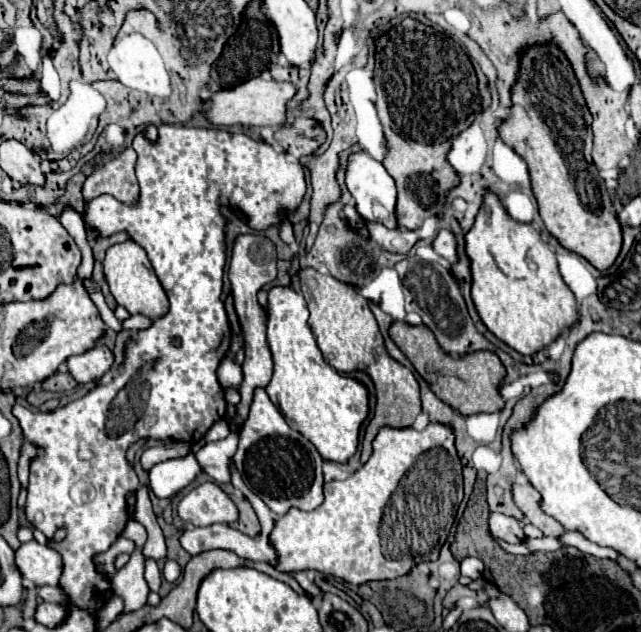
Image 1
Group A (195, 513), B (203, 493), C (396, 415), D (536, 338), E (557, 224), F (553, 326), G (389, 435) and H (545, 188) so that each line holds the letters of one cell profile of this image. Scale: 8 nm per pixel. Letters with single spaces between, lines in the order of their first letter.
A B
C
D F
E H
G

